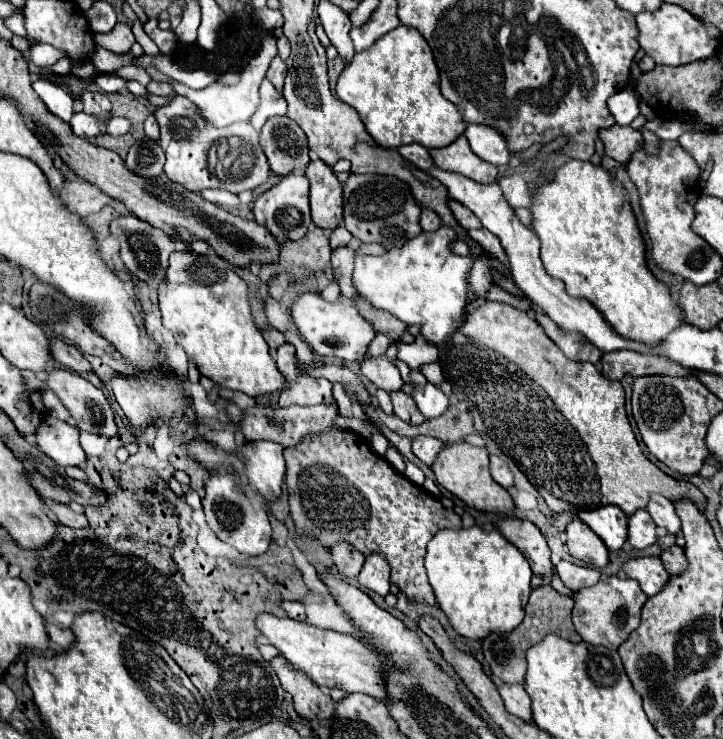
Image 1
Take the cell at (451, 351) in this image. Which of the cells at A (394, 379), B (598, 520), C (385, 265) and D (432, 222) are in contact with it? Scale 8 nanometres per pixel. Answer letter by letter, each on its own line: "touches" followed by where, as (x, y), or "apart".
A: apart
B: touches (604, 505)
C: touches (449, 335)
D: apart

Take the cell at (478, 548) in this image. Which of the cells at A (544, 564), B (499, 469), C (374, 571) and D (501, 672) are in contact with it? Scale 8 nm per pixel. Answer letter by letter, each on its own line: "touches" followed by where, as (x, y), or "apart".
A: touches (517, 548)
B: apart
C: apart
D: touches (516, 626)

